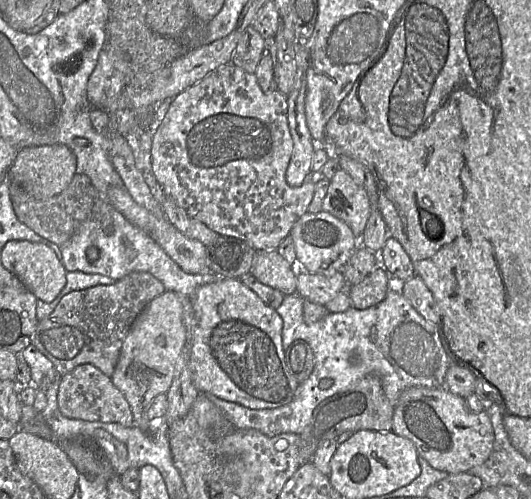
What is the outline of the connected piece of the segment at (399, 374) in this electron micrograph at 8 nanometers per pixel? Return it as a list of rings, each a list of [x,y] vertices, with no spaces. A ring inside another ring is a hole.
[[[389,289],[386,298],[372,307],[359,310],[351,306],[342,313],[329,312],[324,318],[312,324],[304,320],[304,302],[305,299],[295,292],[285,296],[276,309],[283,320],[284,349],[296,339],[303,339],[310,344],[315,357],[314,370],[304,382],[300,383],[290,403],[274,409],[249,409],[215,395],[201,393],[232,421],[235,429],[255,429],[270,437],[283,433],[302,434],[310,425],[314,411],[322,401],[350,389],[370,373],[375,373],[381,378],[384,392],[394,407],[402,392],[410,387],[445,387],[446,373],[452,364],[439,336],[439,324],[427,321],[401,291]]]

